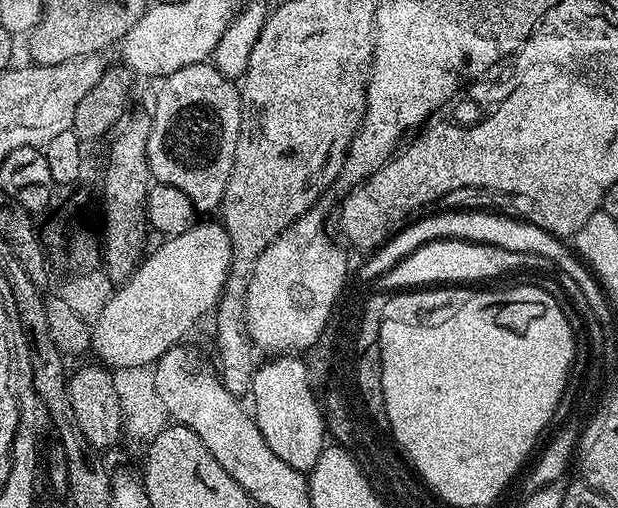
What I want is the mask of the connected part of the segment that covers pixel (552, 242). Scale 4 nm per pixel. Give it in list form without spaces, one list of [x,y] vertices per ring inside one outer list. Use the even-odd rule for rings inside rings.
[[[464,209],[462,211],[446,211],[430,217],[426,216],[421,216],[412,221],[395,237],[390,238],[386,244],[378,246],[376,256],[385,261],[384,265],[387,268],[394,269],[405,257],[412,255],[420,246],[424,246],[428,242],[442,240],[476,242],[478,245],[495,246],[497,249],[506,251],[538,255],[552,262],[559,272],[563,267],[566,267],[568,261],[575,259],[575,254],[561,238],[544,231],[543,228],[536,227],[530,221],[511,217],[501,211]]]

